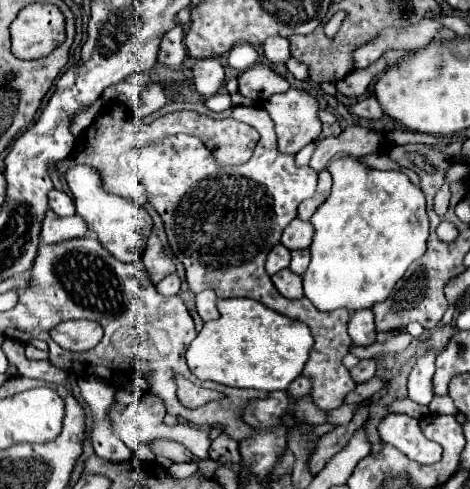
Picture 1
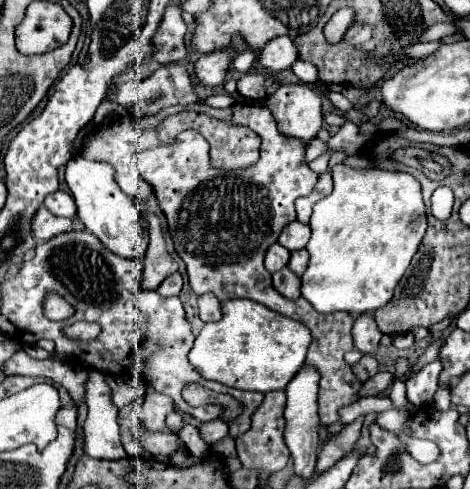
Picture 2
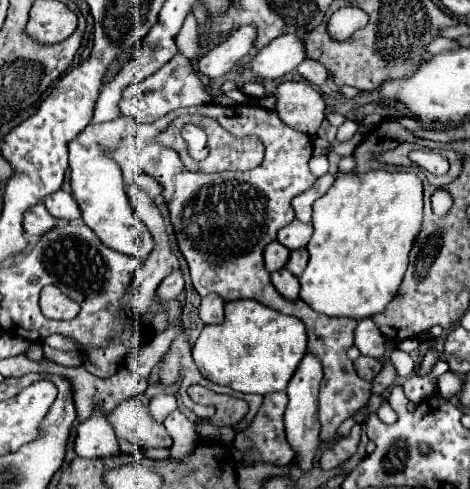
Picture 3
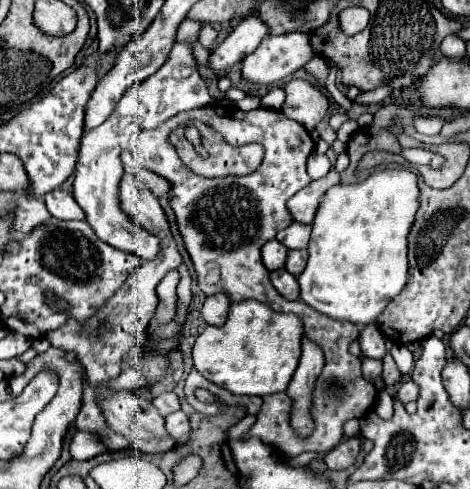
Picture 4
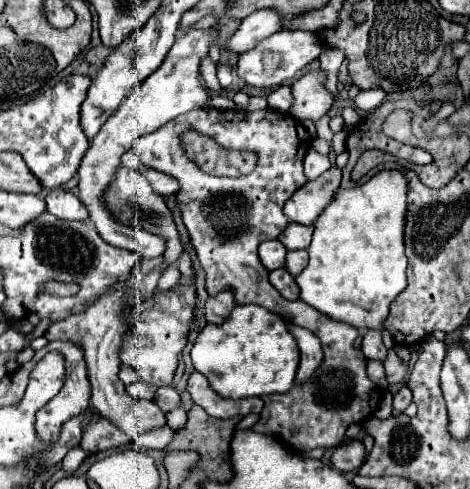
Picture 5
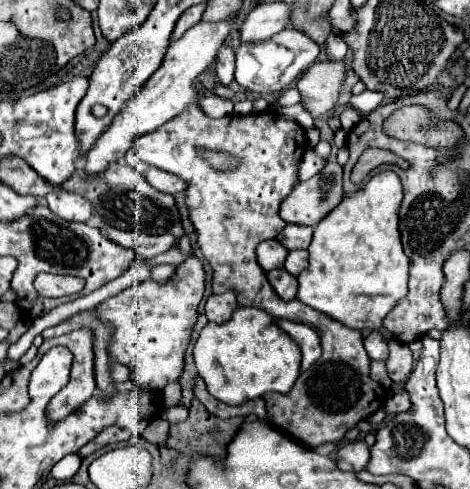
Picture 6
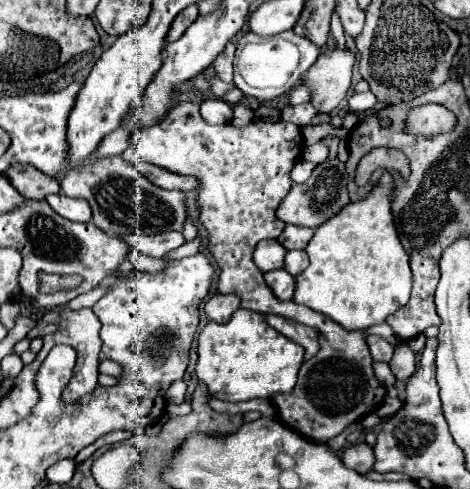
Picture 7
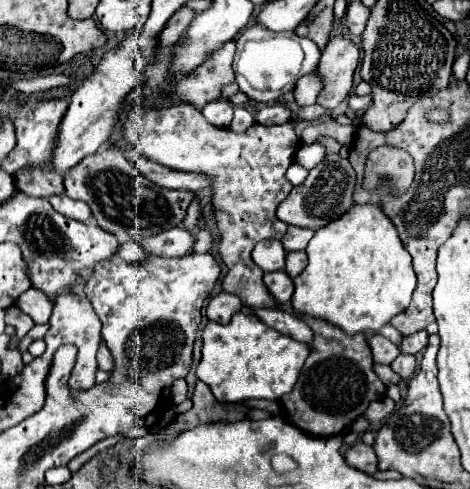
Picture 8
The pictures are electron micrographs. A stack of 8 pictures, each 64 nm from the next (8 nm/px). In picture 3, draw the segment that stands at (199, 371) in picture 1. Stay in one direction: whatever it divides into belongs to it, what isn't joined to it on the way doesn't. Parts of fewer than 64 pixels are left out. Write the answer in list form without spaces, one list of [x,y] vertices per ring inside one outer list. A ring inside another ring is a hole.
[[[254,300],[226,302],[224,308],[224,322],[204,326],[194,344],[194,362],[202,376],[244,394],[270,394],[286,390],[286,384],[306,352],[304,324],[294,316],[284,316]]]

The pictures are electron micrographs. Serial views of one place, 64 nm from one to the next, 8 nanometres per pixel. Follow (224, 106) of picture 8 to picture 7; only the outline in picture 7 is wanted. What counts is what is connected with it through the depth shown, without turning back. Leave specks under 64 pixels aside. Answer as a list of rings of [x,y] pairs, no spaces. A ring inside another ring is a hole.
[[[206,98],[200,104],[202,118],[208,120],[210,124],[224,124],[232,120],[232,106],[224,102],[222,98]]]

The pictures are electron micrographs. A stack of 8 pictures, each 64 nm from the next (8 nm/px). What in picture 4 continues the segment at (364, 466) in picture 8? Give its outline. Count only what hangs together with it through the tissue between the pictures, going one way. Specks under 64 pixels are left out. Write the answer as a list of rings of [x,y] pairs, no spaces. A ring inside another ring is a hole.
[[[352,436],[352,438],[344,440],[340,446],[332,448],[324,456],[324,464],[328,466],[328,470],[344,470],[354,464],[358,452],[360,452],[360,438]]]

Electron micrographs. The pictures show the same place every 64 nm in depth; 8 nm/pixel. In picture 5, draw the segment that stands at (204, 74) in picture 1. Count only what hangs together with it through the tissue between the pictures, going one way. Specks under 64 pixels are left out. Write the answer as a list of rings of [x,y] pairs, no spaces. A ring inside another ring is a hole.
[[[270,8],[256,10],[242,20],[236,34],[228,40],[226,52],[232,56],[240,56],[254,48],[258,42],[262,42],[264,38],[268,38],[270,34],[274,34],[276,30],[280,30],[280,14]]]

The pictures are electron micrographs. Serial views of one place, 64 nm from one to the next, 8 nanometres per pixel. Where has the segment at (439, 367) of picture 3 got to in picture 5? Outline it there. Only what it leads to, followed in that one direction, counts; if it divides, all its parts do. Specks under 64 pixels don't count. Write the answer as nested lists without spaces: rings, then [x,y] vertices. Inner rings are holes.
[[[404,384],[404,386],[396,392],[396,396],[394,396],[394,410],[396,410],[396,412],[404,412],[410,402],[412,402],[412,390]]]

